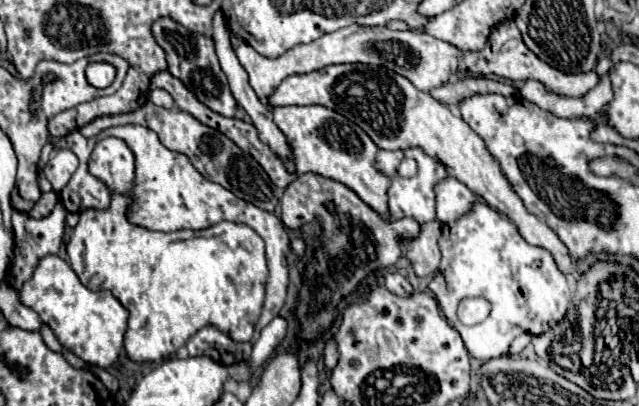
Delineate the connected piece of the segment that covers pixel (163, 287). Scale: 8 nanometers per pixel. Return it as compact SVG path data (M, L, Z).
M120 138L100 140L90 154L88 168L92 176L108 186L112 202L106 210L80 212L80 222L74 228L66 250L70 266L84 286L90 290L110 290L120 300L120 304L130 310L128 332L124 336L124 350L128 358L134 362L162 362L164 358L172 358L176 350L204 326L214 326L236 342L248 342L262 312L268 278L262 238L252 228L234 222L220 222L206 230L188 232L190 238L186 238L184 230L180 234L154 232L132 224L126 216L126 208L128 200L132 200L130 192L134 186L134 154Z

